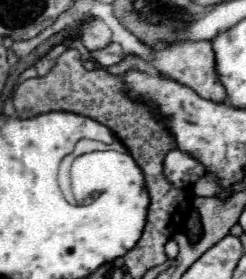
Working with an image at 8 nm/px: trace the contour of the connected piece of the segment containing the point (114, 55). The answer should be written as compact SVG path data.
M116 42L108 44L108 46L102 48L102 50L92 50L90 54L92 54L92 60L98 62L100 66L104 66L104 68L108 68L108 66L112 66L112 64L116 64L116 62L120 62L120 60L124 58L122 46L116 44Z

